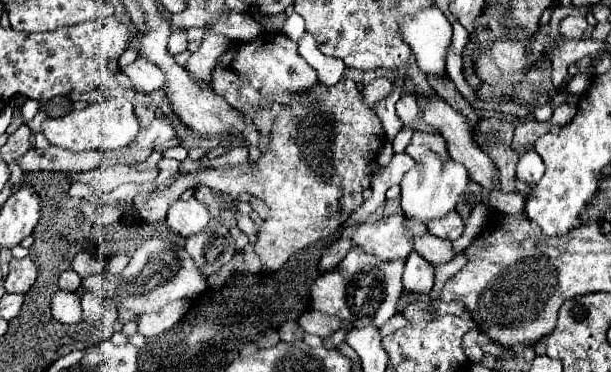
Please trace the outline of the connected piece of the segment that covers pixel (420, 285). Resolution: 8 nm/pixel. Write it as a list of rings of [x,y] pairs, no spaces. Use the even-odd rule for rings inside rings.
[[[417,251],[407,257],[403,285],[415,293],[429,293],[433,287],[433,265],[429,265]]]

